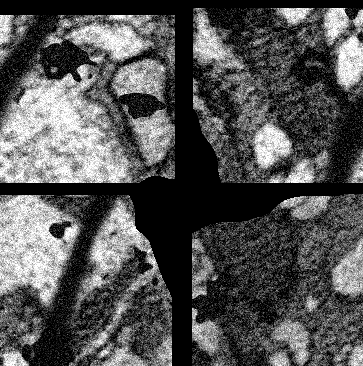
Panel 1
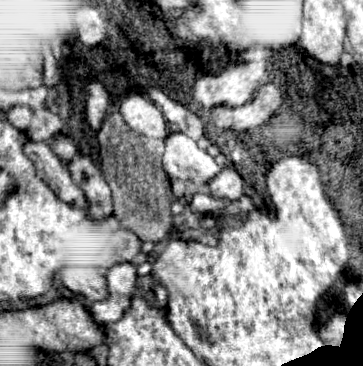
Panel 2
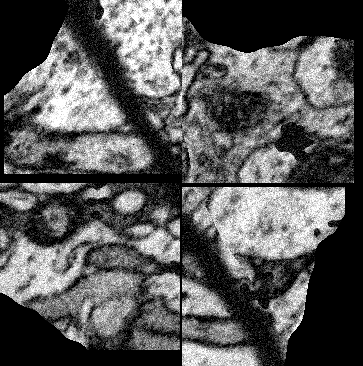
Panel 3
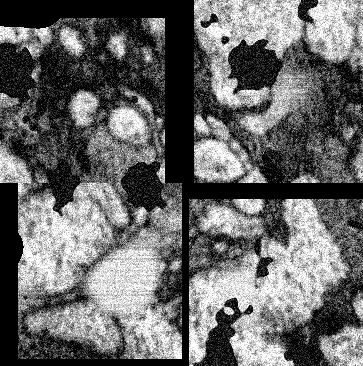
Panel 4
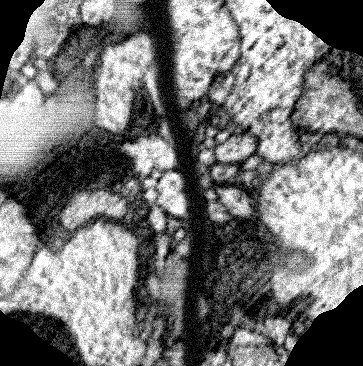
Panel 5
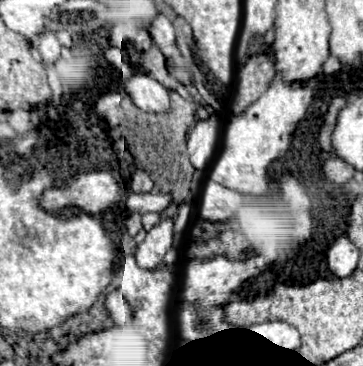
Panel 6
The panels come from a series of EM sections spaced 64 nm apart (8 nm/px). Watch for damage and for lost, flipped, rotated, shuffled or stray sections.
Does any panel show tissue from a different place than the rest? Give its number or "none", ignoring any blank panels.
3

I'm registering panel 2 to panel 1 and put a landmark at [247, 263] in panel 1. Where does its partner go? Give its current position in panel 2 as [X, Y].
[353, 86]

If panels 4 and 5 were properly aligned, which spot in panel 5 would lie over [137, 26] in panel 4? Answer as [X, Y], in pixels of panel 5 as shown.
[143, 355]

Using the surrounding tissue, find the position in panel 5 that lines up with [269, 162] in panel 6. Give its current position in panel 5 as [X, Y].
[116, 135]

